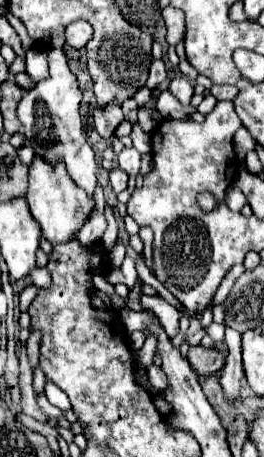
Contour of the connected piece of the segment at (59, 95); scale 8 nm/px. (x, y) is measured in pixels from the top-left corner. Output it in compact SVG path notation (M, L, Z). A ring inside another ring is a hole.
M59 48L49 50L49 72L51 76L47 80L37 82L37 86L31 92L25 92L17 106L17 116L25 128L23 134L27 138L27 144L35 150L37 156L47 160L49 164L63 162L71 180L93 196L97 188L97 160L93 148L85 138L79 116L81 90L77 86L77 78L71 74L67 66L63 50Z

